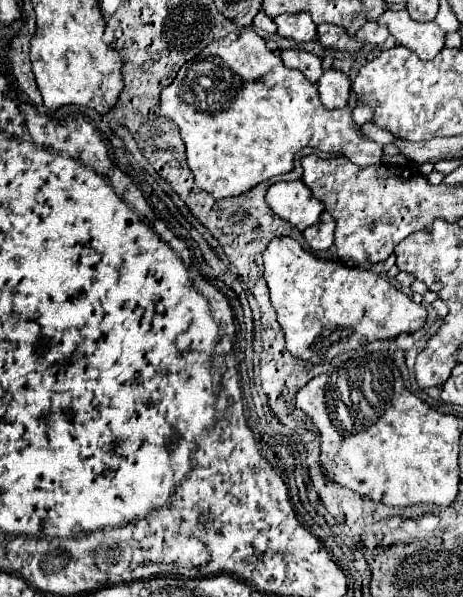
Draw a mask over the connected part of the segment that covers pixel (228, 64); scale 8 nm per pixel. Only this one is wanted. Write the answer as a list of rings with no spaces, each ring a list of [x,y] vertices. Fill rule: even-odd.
[[[253,29],[229,33],[227,37],[209,43],[193,61],[183,65],[175,81],[161,93],[161,115],[171,117],[179,125],[187,165],[195,175],[195,183],[215,199],[239,197],[271,177],[289,173],[297,151],[303,147],[323,149],[325,153],[343,153],[361,167],[381,163],[383,155],[381,145],[359,135],[349,105],[343,109],[323,107],[317,83],[309,83],[297,69],[287,69],[281,57],[269,51],[265,41]]]

